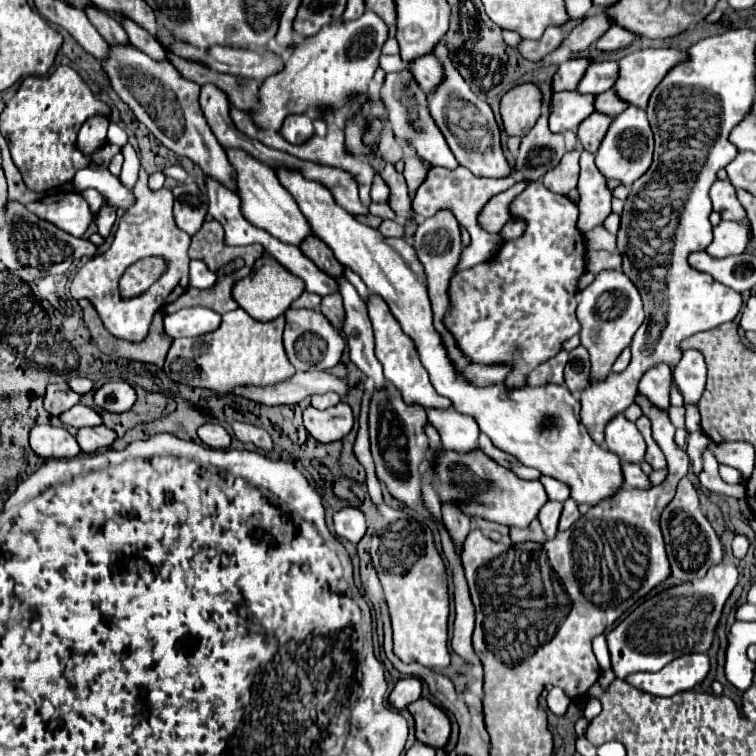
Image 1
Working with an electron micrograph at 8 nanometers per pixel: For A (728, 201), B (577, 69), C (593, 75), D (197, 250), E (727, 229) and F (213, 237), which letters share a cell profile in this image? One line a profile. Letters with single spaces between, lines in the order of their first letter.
A
B
C
D F
E

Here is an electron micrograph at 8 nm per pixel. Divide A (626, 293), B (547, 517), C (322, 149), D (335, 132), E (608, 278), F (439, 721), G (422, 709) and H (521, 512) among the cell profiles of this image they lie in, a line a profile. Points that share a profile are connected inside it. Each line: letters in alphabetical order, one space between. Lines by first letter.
A E
B
C D
F G
H

